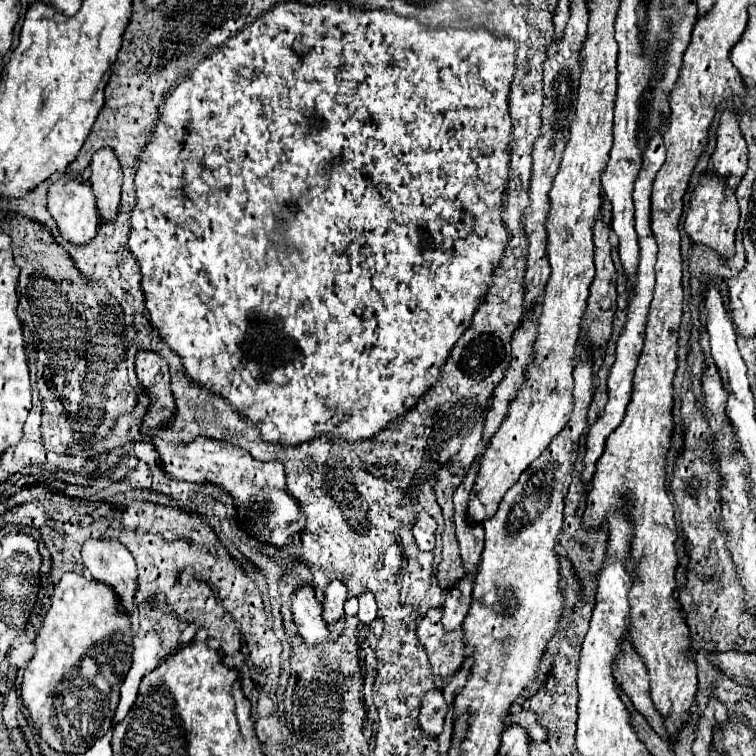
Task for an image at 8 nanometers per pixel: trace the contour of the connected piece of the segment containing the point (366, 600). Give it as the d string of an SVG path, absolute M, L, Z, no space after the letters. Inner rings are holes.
M365 592L359 596L359 612L357 612L359 622L363 624L371 624L377 618L377 604L375 604L375 596Z

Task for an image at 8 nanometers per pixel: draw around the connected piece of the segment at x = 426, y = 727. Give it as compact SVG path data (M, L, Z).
M431 690L421 700L419 710L419 726L427 738L437 738L443 732L443 722L449 706L441 694L441 690Z

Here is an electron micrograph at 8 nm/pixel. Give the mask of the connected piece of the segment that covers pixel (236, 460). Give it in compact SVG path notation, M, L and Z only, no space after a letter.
M153 438L153 444L161 456L161 468L169 476L185 482L211 482L223 488L237 504L237 522L255 540L285 548L291 546L293 538L303 532L305 516L301 514L297 500L287 492L283 464L279 460L261 462L251 458L245 450L213 438L197 438L193 444L185 446Z

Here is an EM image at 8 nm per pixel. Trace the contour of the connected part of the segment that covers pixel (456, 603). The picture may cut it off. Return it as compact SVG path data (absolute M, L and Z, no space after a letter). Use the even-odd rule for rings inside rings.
M465 578L453 590L447 590L443 594L445 600L441 604L441 612L443 612L445 630L455 630L465 620L471 606L471 590L473 590L473 582Z

